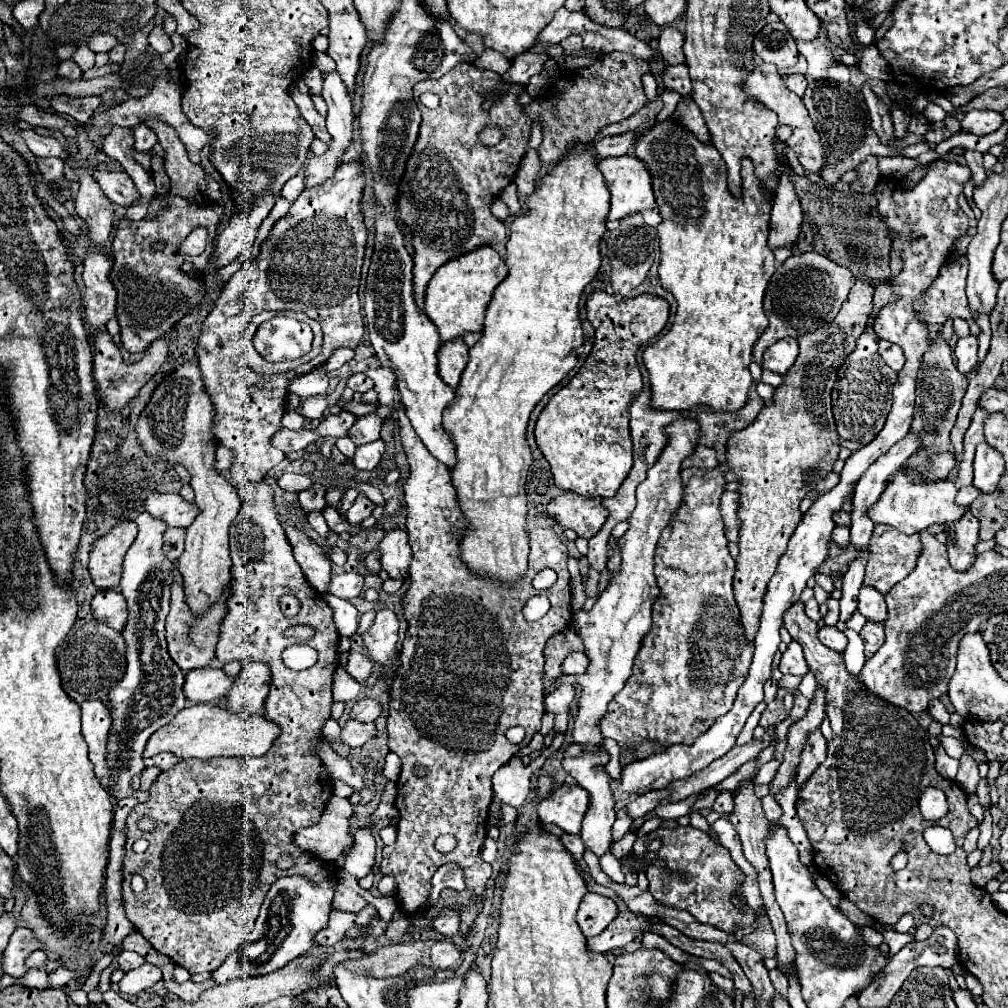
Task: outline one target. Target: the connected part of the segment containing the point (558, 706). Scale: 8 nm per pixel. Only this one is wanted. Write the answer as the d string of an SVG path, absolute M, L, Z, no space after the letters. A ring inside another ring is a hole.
M561 685L553 693L545 697L545 709L555 713L555 727L553 731L567 731L567 719L569 719L569 703L575 697L573 685Z

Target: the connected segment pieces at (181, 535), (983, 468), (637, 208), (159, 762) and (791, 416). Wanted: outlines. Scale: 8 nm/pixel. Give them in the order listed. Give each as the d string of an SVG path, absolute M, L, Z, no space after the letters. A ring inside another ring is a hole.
M173 527L167 529L163 535L163 553L167 559L177 561L179 555L183 553L183 541L185 541L185 529L183 527Z
M987 443L977 445L977 455L975 455L975 479L973 485L981 493L993 493L997 489L997 483L1005 471L1005 461L999 451L989 447Z
M623 155L603 159L599 161L599 171L603 173L611 193L611 211L607 215L609 221L655 207L651 175L637 157Z
M161 753L161 755L155 755L155 757L153 757L155 767L159 767L161 771L167 771L167 769L173 767L177 761L179 761L179 759L177 759L173 753Z
M857 281L831 323L799 337L799 357L789 373L783 375L783 385L775 389L771 405L765 405L747 429L731 433L731 441L727 441L725 465L739 479L737 517L741 523L733 589L741 611L741 623L751 641L759 627L767 581L773 577L777 561L785 553L795 525L799 525L799 517L803 517L799 503L815 489L817 481L831 473L839 457L831 389L843 361L853 353L859 333L867 327L871 307L873 287Z

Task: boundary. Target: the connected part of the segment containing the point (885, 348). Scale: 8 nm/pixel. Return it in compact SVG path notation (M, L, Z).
M879 341L879 355L883 357L883 361L893 369L893 371L899 371L905 363L905 357L903 357L903 351L899 349L899 345L891 343L891 341Z

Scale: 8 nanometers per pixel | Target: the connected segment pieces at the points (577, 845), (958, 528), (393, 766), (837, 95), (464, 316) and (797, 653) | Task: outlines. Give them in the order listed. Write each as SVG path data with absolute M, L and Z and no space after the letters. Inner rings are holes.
M565 833L565 835L561 835L559 839L561 839L561 843L565 845L565 849L567 849L569 853L573 853L573 855L579 859L581 867L587 871L587 865L585 865L583 859L581 859L581 857L583 857L583 851L585 851L585 849L583 849L583 843L581 843L581 837L579 837L579 835L571 835L571 833Z
M967 511L959 521L946 524L944 531L947 534L949 563L955 567L955 571L967 571L975 561L979 521L973 517L971 511Z
M395 753L394 755L389 754L388 759L384 764L382 774L387 777L387 779L397 782L401 772L401 760Z
M811 81L805 91L803 103L805 103L811 119L815 121L817 131L821 133L825 153L827 153L827 167L821 171L821 177L825 177L831 183L839 181L839 177L845 171L855 169L867 155L877 155L877 157L901 155L915 158L919 155L919 145L929 145L926 141L922 141L905 147L901 151L893 145L881 145L877 133L871 129L871 117L867 113L865 99L851 83L827 85L825 81Z
M481 245L465 255L459 255L445 265L441 265L431 277L425 291L425 313L437 325L443 341L461 337L467 331L481 331L485 321L485 311L491 301L495 287L507 277L507 265L501 255L489 247Z
M793 641L787 647L787 651L783 653L781 663L779 663L779 671L783 675L787 675L787 673L791 673L791 675L805 675L809 671L807 669L807 661L803 657L803 647L797 641Z

